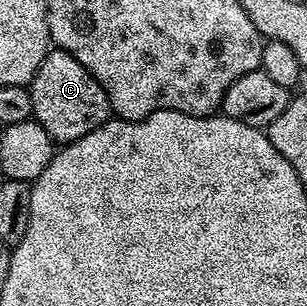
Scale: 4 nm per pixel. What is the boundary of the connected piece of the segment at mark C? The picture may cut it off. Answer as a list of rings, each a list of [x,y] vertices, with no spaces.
[[[51,49],[46,53],[28,89],[33,118],[47,129],[54,144],[79,141],[79,137],[87,137],[91,129],[99,129],[99,125],[111,117],[109,98],[103,93],[99,81],[95,81],[95,77],[91,77],[91,73],[87,73],[87,69],[83,69],[83,65],[66,51]]]

